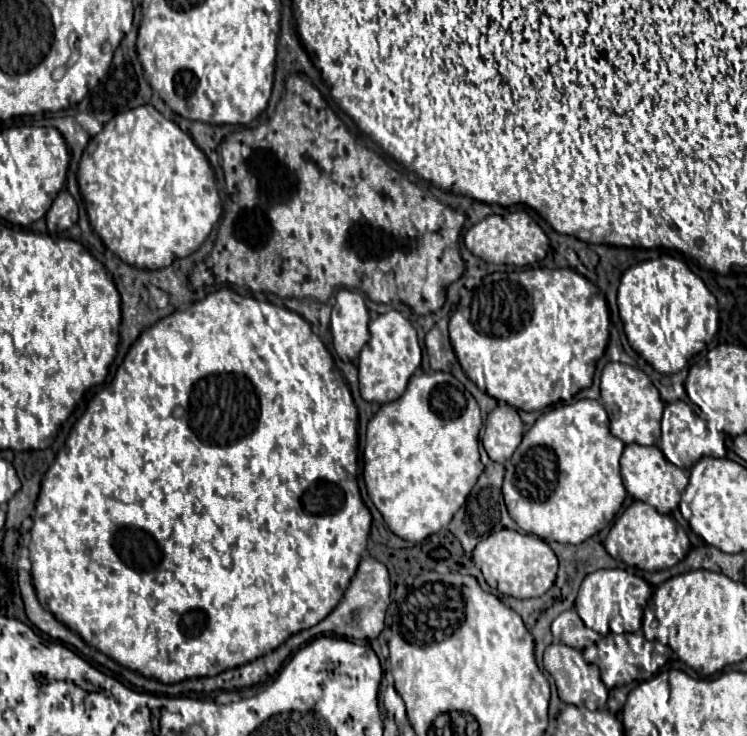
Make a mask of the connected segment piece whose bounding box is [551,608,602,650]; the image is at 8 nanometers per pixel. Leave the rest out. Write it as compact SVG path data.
M566 610L562 612L551 624L551 632L554 638L563 644L568 644L572 648L584 650L586 646L594 644L601 639L601 635L590 628L584 626L584 622L580 620L578 612Z

